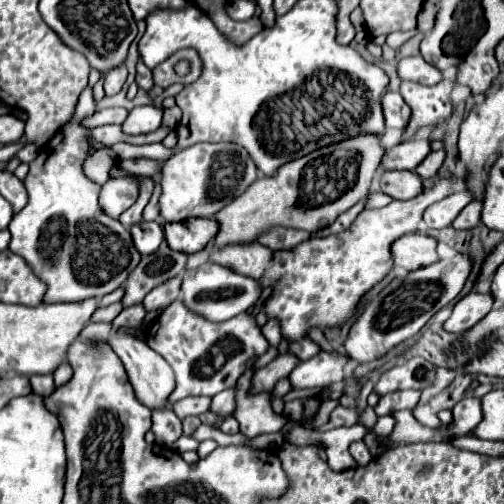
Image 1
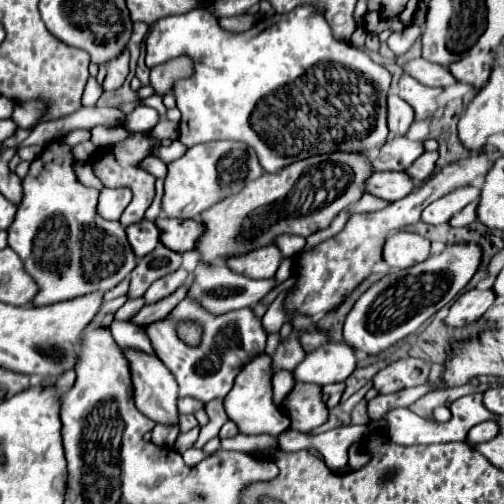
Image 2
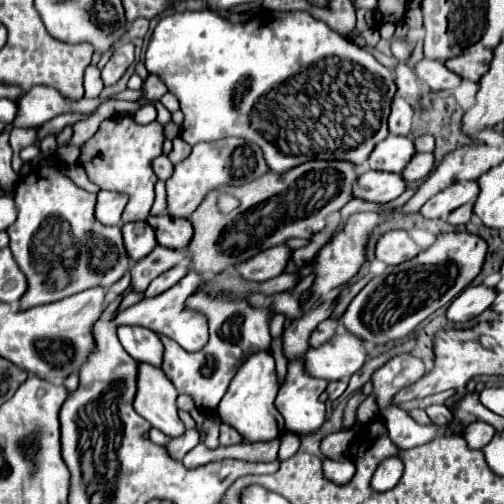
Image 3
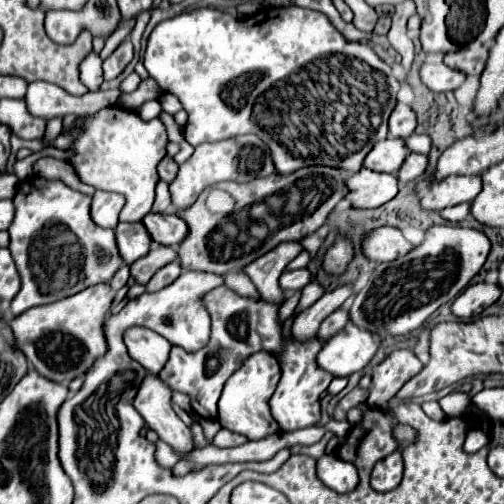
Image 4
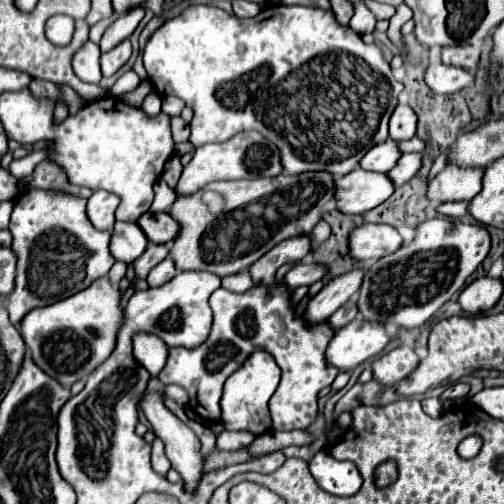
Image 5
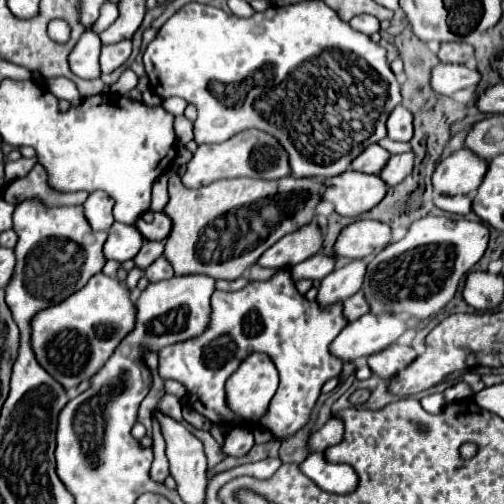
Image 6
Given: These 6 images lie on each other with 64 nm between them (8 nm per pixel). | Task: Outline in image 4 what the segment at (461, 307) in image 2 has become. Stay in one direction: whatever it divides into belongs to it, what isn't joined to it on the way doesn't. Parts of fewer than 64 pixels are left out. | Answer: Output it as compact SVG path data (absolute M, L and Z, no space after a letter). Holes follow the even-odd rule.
M486 282L472 284L454 300L452 314L460 320L470 320L482 314L498 298L500 298L500 288L496 284L486 284Z

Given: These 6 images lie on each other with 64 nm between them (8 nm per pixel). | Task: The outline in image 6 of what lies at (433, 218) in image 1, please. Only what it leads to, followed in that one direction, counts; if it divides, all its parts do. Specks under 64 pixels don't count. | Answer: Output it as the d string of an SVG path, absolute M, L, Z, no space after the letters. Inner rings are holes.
M462 148L434 170L434 192L442 196L474 196L482 184L486 168L484 160Z

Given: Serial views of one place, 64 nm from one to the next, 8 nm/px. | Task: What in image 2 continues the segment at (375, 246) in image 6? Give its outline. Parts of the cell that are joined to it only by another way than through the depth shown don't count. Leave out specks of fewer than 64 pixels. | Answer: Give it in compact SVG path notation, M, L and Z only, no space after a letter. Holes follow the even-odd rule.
M406 230L392 234L384 244L384 262L390 268L410 268L420 260L428 260L430 254L430 240Z

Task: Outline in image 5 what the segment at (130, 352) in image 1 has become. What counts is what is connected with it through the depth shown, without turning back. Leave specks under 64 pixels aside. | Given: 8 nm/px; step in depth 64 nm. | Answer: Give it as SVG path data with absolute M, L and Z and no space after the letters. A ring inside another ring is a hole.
M146 390L144 396L142 396L142 400L140 400L140 410L148 418L154 434L164 442L166 456L172 462L172 466L182 474L182 480L186 482L186 488L194 490L196 484L198 484L198 480L200 480L200 476L202 476L202 462L204 462L204 456L200 454L200 442L198 442L196 434L182 420L178 420L172 412L168 412L168 408L164 404L164 398L166 396L160 394L160 392Z

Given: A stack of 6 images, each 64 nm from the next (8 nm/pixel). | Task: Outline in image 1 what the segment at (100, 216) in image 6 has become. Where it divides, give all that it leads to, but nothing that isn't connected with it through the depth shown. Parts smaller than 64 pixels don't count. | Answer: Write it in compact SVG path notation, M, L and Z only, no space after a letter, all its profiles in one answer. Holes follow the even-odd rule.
M120 176L120 178L108 178L108 182L102 186L100 192L100 206L102 210L118 218L122 212L126 212L140 194L140 180L136 176Z

